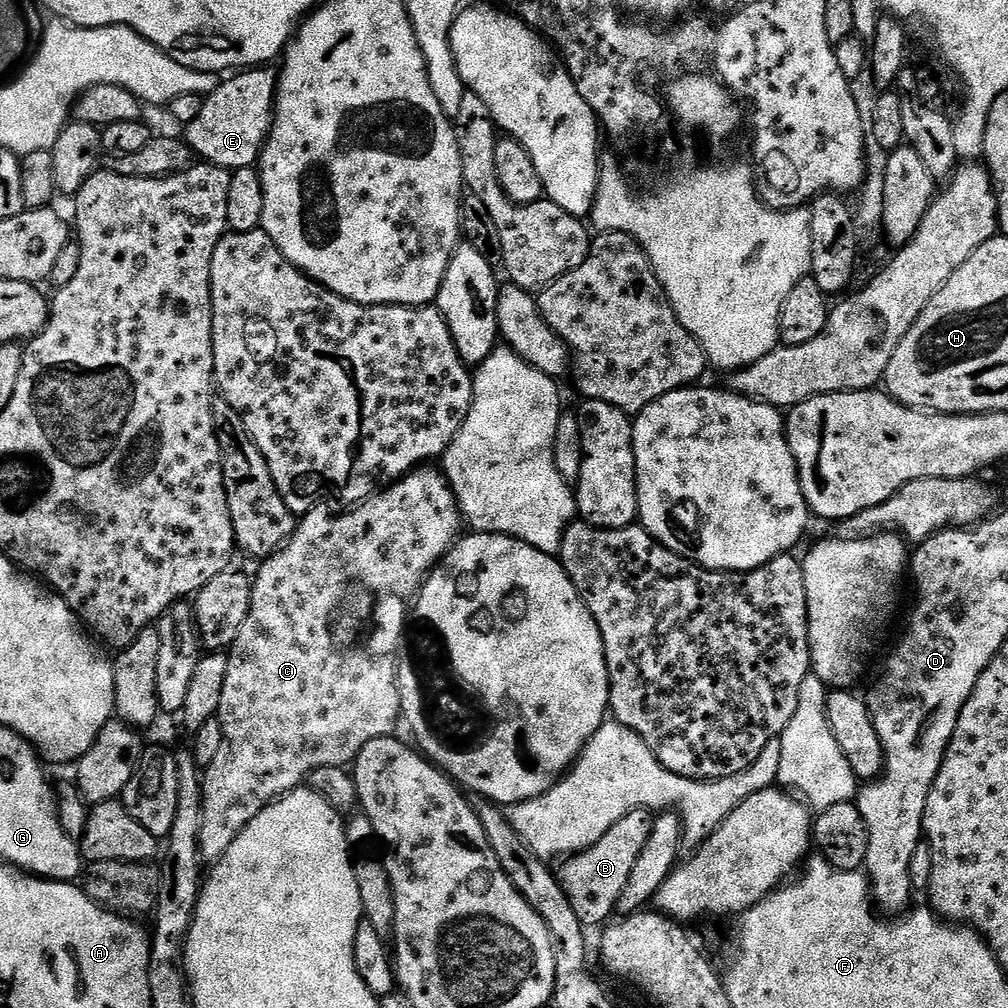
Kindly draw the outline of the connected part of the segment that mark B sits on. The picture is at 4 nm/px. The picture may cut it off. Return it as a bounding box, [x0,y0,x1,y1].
[558,810,653,925]

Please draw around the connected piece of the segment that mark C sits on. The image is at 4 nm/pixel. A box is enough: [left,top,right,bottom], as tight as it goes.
[200,466,462,866]

